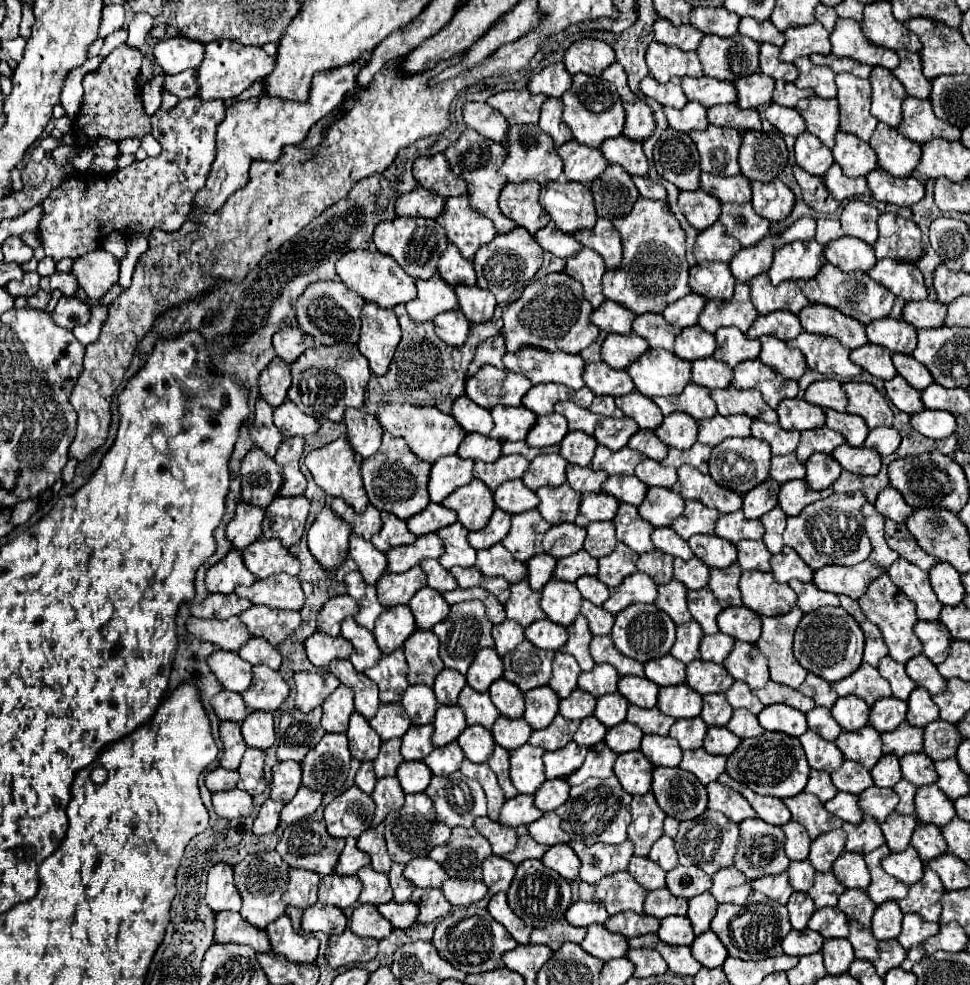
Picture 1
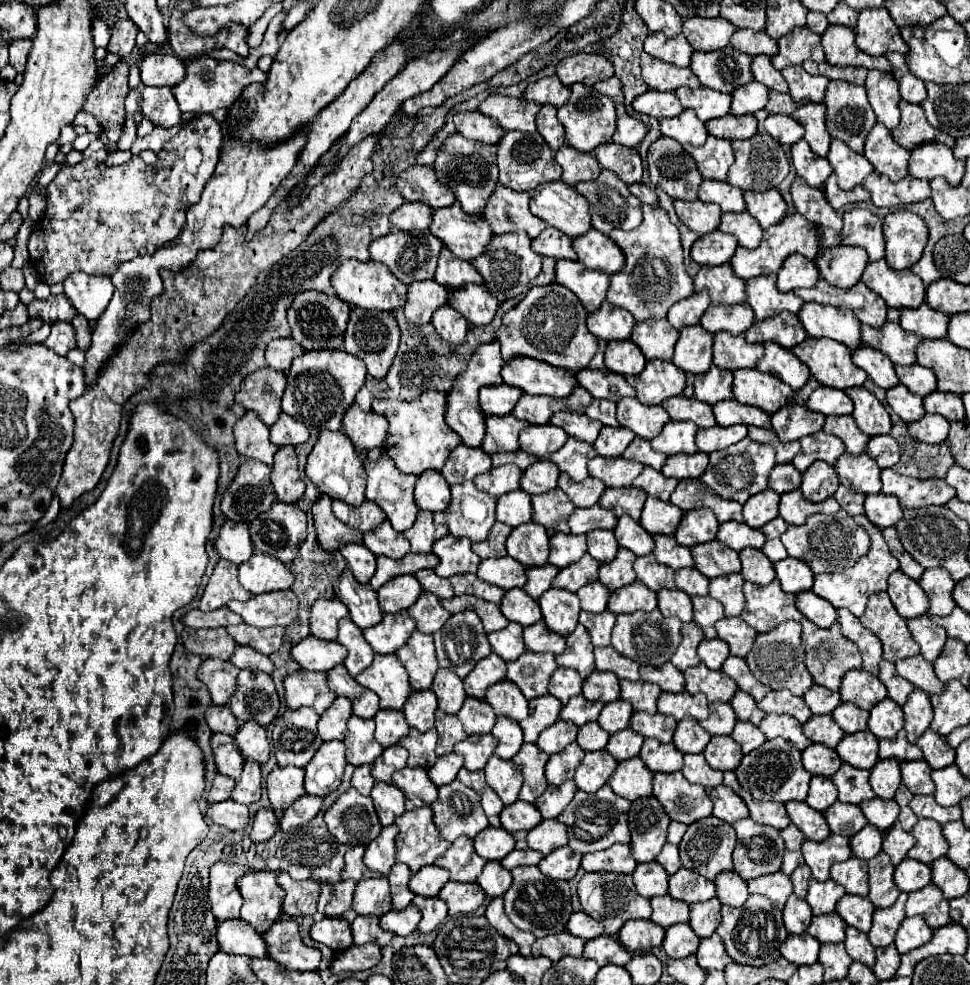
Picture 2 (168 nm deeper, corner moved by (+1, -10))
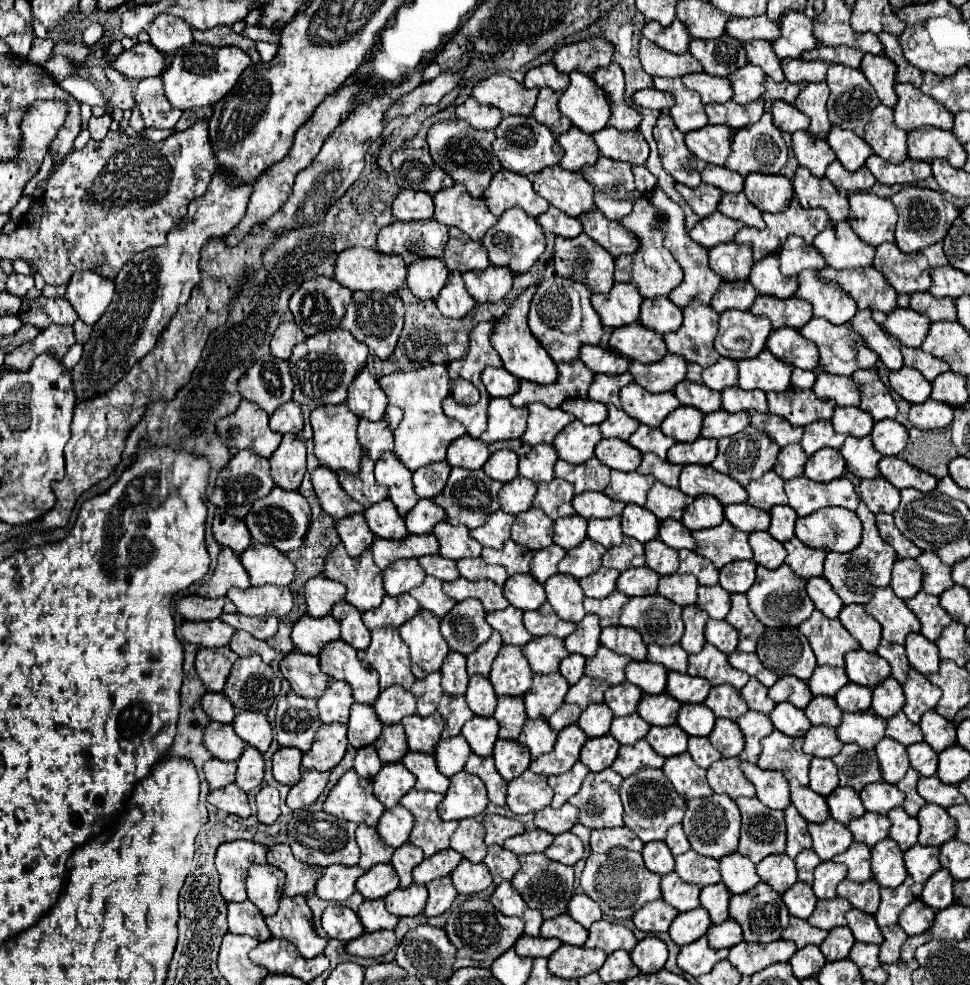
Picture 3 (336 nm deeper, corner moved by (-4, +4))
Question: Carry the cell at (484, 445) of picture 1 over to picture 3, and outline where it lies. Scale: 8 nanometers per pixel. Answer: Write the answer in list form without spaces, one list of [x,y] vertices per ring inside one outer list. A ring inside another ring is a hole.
[[[467,434],[453,440],[449,444],[449,448],[447,448],[447,462],[451,466],[477,470],[477,468],[483,468],[487,458],[489,458],[489,450],[487,450],[485,442],[475,440],[475,438],[467,436]]]

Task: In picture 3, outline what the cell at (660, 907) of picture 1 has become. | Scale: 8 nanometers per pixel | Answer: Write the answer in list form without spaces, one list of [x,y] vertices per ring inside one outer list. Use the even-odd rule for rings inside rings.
[[[671,872],[671,874],[663,876],[661,892],[663,892],[663,900],[667,904],[671,904],[673,908],[677,908],[679,912],[687,912],[687,910],[693,910],[693,908],[699,906],[701,886],[683,882],[677,876],[677,872]]]

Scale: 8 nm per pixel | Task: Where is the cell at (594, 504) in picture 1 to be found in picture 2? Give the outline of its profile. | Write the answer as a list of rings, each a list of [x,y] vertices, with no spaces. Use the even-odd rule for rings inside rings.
[[[600,504],[592,508],[576,508],[572,516],[568,518],[568,524],[572,528],[572,534],[588,534],[592,530],[604,528],[612,530],[616,526],[618,518],[610,510],[604,510]]]

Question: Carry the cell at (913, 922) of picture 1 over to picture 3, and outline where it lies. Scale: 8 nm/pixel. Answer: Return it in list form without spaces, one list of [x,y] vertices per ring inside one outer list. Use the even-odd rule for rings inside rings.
[[[917,900],[917,902],[909,904],[909,906],[901,912],[899,926],[901,926],[909,936],[915,936],[915,934],[923,934],[923,932],[933,924],[933,918],[935,918],[935,910],[929,908],[925,902]]]

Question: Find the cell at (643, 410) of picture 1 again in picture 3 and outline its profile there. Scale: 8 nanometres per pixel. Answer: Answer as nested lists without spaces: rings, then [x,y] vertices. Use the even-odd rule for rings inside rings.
[[[631,382],[621,390],[621,402],[623,402],[623,410],[631,418],[651,428],[657,428],[667,414],[671,414],[675,408],[681,406],[681,402],[673,392],[649,394],[637,382]]]

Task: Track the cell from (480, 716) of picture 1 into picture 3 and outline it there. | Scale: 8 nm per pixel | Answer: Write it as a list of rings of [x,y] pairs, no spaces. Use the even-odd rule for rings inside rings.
[[[471,676],[469,688],[465,692],[467,704],[477,716],[493,716],[497,706],[497,696],[491,682],[483,676]]]

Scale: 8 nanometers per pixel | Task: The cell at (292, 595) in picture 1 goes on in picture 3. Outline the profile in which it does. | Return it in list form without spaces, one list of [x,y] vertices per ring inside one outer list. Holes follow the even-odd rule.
[[[259,586],[237,590],[231,588],[227,598],[237,606],[239,614],[245,616],[277,616],[283,618],[293,608],[293,596],[289,588],[281,586]]]

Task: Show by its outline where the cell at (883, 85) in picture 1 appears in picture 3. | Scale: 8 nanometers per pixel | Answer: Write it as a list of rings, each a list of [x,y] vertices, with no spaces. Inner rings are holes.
[[[865,54],[863,62],[861,62],[861,72],[865,74],[865,78],[871,82],[871,86],[875,88],[879,100],[885,106],[895,106],[897,104],[897,94],[893,90],[895,86],[895,64],[879,54]]]

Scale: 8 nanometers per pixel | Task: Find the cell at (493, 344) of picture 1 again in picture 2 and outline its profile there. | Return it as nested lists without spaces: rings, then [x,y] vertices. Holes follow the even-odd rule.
[[[488,342],[476,350],[476,354],[470,358],[468,368],[454,380],[452,392],[446,396],[446,424],[462,438],[466,446],[478,448],[486,434],[486,416],[478,406],[478,390],[484,384],[502,384],[500,370],[504,366],[504,360],[500,356],[500,342]]]

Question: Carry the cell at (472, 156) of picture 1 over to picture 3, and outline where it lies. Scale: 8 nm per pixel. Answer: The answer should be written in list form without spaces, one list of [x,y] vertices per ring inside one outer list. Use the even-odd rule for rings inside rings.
[[[449,120],[449,122],[437,122],[427,132],[427,146],[433,156],[433,162],[443,168],[455,182],[461,182],[467,186],[467,192],[471,192],[473,198],[479,198],[485,188],[489,186],[491,178],[501,170],[499,160],[495,158],[491,150],[491,142],[495,140],[495,132],[489,130],[475,130],[463,120]]]

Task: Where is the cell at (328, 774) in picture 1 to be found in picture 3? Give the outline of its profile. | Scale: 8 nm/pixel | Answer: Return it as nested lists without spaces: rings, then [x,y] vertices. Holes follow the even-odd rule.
[[[327,724],[321,726],[309,752],[303,754],[303,766],[327,772],[335,768],[347,750],[347,726]]]

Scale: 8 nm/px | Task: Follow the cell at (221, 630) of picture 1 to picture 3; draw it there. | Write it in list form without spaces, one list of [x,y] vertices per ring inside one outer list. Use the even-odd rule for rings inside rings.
[[[219,618],[209,622],[183,622],[181,626],[181,636],[185,642],[211,648],[227,646],[233,632],[235,630],[229,628],[229,624],[223,624]]]

